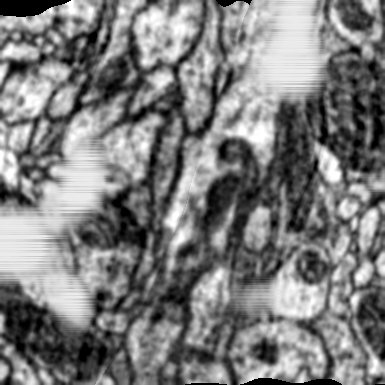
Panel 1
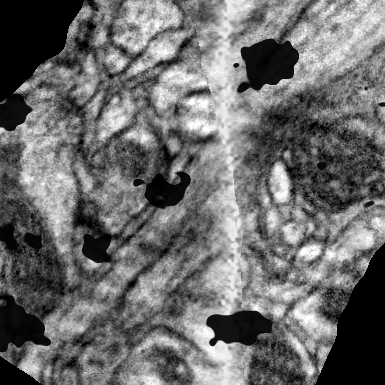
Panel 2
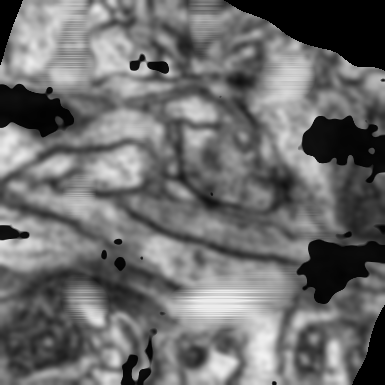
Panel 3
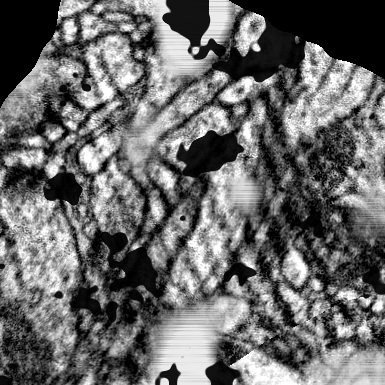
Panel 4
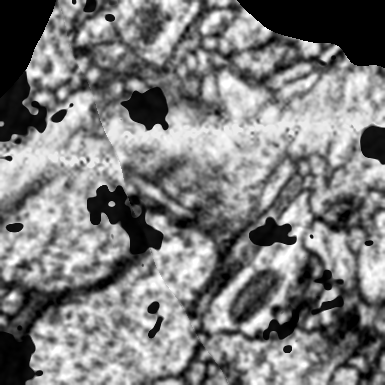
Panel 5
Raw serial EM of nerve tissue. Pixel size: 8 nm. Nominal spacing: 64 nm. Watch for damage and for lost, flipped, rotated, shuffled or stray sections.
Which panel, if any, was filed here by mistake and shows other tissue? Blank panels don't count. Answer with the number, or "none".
5

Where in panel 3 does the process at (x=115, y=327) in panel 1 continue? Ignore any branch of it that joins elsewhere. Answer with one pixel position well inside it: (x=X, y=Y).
(x=291, y=219)

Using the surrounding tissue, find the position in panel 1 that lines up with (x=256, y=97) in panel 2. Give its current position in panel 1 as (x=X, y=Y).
(x=253, y=106)

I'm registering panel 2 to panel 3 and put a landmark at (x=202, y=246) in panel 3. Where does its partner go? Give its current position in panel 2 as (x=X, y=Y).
(x=183, y=229)

